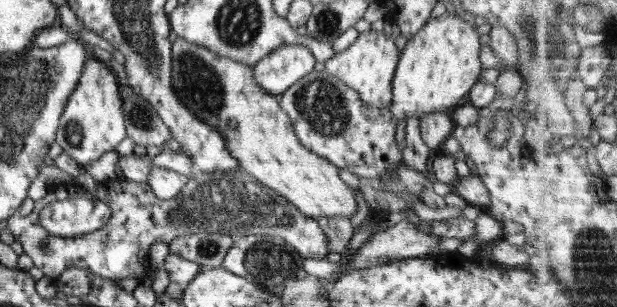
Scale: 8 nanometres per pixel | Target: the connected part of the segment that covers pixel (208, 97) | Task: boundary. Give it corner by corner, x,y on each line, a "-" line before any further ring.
177,38
172,43
172,83
180,101
201,121
222,134
229,152
239,162
243,173
250,174
281,194
309,218
318,220
322,216
344,216
350,219
355,214
357,200
352,188
339,177
339,168
301,144
293,130
291,119
279,106
280,97
267,93
255,82
252,66
235,62
218,52
207,50
204,46

